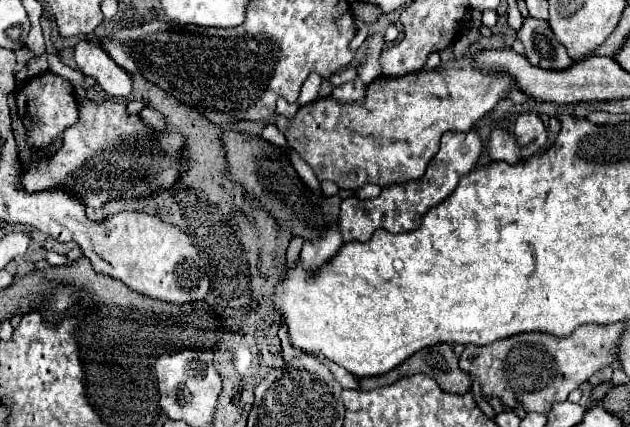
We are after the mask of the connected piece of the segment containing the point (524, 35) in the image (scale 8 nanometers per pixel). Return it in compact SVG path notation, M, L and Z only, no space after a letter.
M525 18L521 30L517 32L517 38L523 40L527 60L533 66L545 70L567 70L575 64L575 60L569 58L567 50L563 44L559 44L545 20Z

